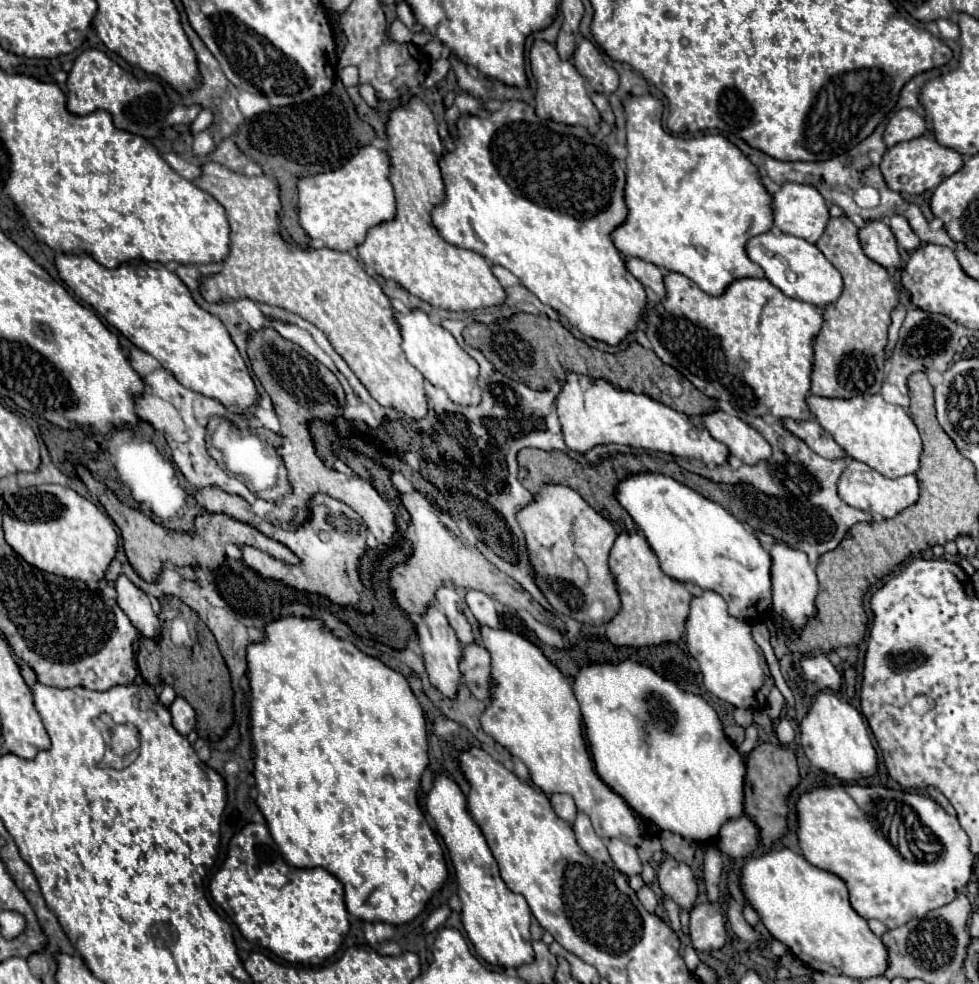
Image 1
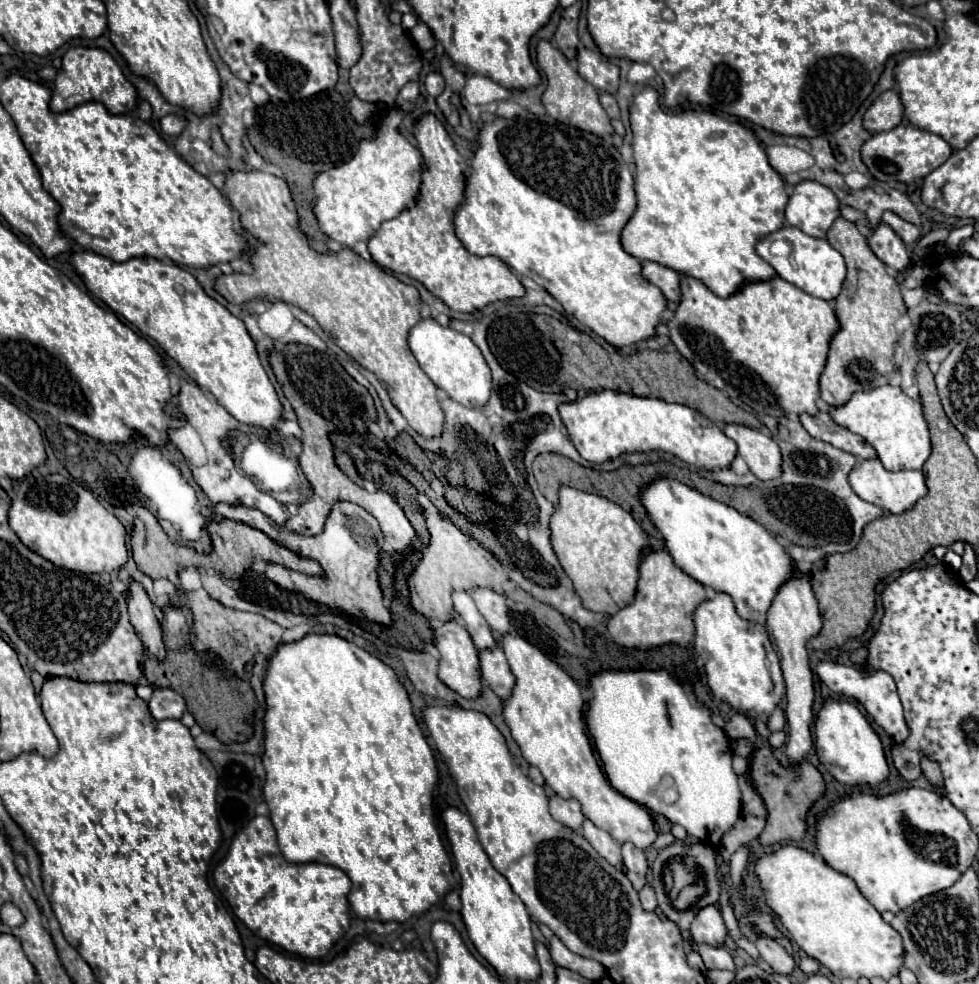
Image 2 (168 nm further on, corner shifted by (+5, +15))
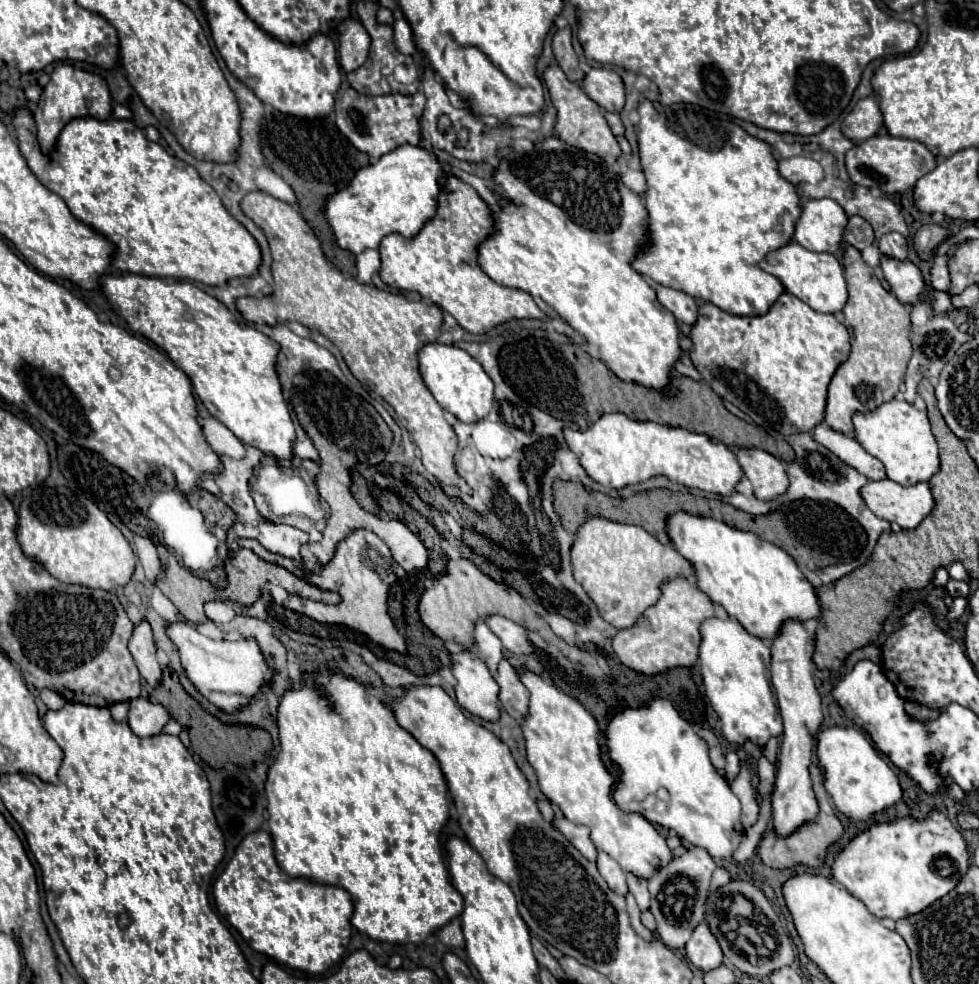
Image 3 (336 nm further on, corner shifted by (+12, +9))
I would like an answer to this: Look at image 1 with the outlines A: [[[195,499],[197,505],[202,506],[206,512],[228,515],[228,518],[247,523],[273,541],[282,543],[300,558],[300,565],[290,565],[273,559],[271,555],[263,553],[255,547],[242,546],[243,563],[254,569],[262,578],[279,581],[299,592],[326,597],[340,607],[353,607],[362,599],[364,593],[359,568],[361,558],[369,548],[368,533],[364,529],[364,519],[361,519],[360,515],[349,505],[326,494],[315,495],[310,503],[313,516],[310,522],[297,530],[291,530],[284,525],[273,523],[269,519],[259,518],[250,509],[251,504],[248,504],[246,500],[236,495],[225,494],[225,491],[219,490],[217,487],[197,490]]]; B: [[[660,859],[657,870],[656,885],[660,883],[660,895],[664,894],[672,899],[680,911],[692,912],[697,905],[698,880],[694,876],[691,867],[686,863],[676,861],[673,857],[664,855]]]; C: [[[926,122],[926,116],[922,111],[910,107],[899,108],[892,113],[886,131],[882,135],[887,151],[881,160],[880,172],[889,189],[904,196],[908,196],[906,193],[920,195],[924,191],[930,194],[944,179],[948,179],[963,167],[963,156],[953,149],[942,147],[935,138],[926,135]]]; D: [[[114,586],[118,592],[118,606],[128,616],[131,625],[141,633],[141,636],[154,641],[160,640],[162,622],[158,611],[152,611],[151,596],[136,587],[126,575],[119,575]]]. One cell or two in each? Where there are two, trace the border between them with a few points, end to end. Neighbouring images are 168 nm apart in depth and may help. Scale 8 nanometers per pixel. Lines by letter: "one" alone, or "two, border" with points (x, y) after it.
A: one
B: one
C: two, border (925, 135), (903, 140), (887, 148)
D: one

